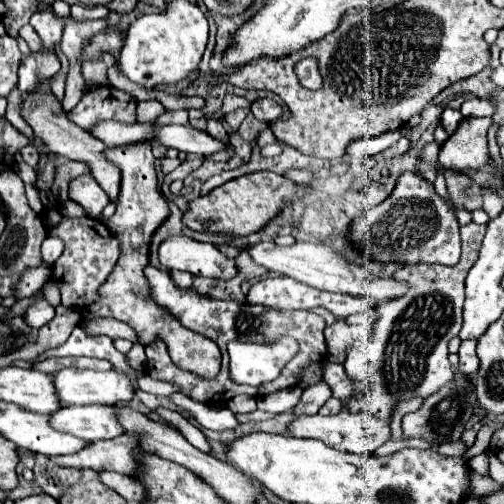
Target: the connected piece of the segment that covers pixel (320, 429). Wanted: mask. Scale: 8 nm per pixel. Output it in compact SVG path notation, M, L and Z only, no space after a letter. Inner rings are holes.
M343 410L335 416L301 414L293 422L289 422L287 432L297 438L317 438L335 450L353 452L353 454L373 454L381 444L385 444L391 438L389 424L377 420L375 416L369 416L367 412L365 414L351 414L347 410Z

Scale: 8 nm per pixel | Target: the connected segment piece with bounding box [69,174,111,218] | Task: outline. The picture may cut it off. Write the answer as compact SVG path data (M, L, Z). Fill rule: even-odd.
M91 174L79 176L69 182L69 198L79 202L93 218L97 218L97 214L111 202L111 198L97 186Z

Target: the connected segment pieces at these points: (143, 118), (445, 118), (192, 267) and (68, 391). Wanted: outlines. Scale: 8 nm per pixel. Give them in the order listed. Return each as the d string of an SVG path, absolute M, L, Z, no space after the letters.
M157 100L137 102L137 122L139 124L155 124L163 112L165 108Z
M447 106L447 108L443 110L443 116L441 116L441 124L447 128L447 134L453 134L455 128L459 126L459 122L461 122L461 112Z
M171 234L159 246L159 260L169 270L187 270L209 278L233 278L235 262L223 256L213 244L197 242L183 234Z
M61 368L53 374L53 386L61 400L61 404L127 404L133 398L135 388L131 386L129 376L117 370L95 372L95 370L77 370L77 368Z

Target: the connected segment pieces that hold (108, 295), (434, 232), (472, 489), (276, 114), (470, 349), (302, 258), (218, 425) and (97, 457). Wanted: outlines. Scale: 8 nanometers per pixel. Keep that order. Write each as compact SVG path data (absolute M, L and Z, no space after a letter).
M143 140L129 146L107 148L103 154L109 162L117 164L117 168L121 170L121 192L115 202L117 210L107 222L113 236L121 240L121 256L119 256L117 268L111 272L109 280L101 286L101 300L93 304L93 308L87 308L87 312L89 316L111 316L121 322L127 322L139 334L139 342L143 346L153 342L155 336L161 336L169 348L173 362L179 368L193 372L201 378L212 379L218 374L221 366L221 352L217 344L181 326L173 316L169 316L169 312L165 312L163 308L157 308L157 304L151 304L147 296L143 268L149 262L151 234L169 216L169 206L157 190L157 176L153 168L155 158L151 152L151 142Z
M401 172L393 192L375 208L357 216L347 228L347 242L357 250L365 252L371 260L389 264L457 264L461 256L459 224L455 206L443 200L431 182L415 176L413 172Z
M471 470L469 474L469 488L467 488L467 498L479 498L485 492L493 492L497 488L497 482L491 480L489 476L481 476L479 472Z
M261 98L261 100L257 100L253 106L251 106L251 112L253 112L253 116L257 118L257 120L261 120L261 122L275 122L275 120L279 120L281 116L283 116L283 108L275 102L275 100L271 100L271 98Z
M465 340L461 342L461 348L459 348L459 372L469 376L471 382L475 380L475 374L479 368L479 358L475 354L475 348L477 348L477 340Z
M257 242L255 246L243 244L241 250L245 250L253 262L265 266L271 272L291 276L303 284L309 284L319 290L327 292L341 292L341 294L353 294L353 296L371 296L373 300L387 300L405 294L407 284L397 282L393 278L377 278L369 274L363 266L349 264L345 258L335 254L329 246L321 244L311 244L311 242L295 242L293 246L277 246L273 242Z
M171 394L167 396L171 402L175 402L179 408L187 408L187 412L197 418L199 426L203 428L209 428L209 430L229 430L229 428L235 428L239 426L239 420L237 416L229 410L229 408L221 408L221 410L213 410L213 408L207 408L205 404L201 402L195 402L195 400L189 400L189 396L185 394Z
M121 434L111 440L89 442L75 454L67 456L49 456L57 466L67 468L91 468L91 470L113 470L119 474L133 474L133 456L131 450L137 446L135 434Z

